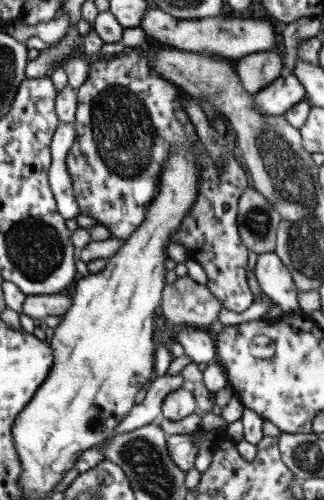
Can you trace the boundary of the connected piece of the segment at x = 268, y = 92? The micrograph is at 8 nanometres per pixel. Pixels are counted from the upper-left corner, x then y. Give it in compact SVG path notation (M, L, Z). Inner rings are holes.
M286 72L252 96L252 100L266 116L280 116L297 102L305 100L305 92L297 77Z

